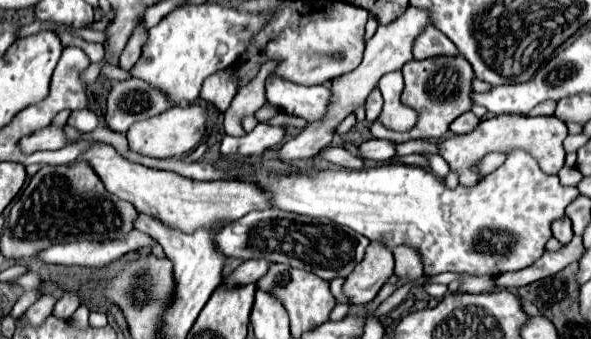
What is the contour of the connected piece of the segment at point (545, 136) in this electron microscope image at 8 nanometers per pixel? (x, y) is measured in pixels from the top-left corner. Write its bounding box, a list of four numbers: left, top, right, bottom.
[440,114,568,186]

